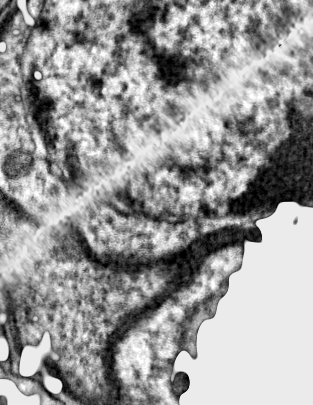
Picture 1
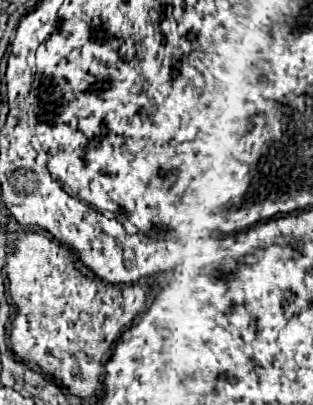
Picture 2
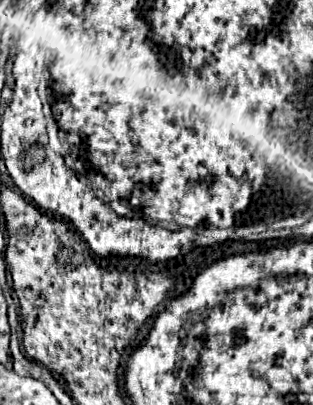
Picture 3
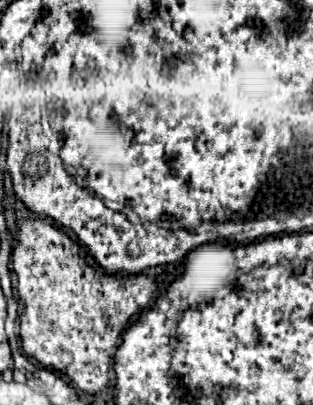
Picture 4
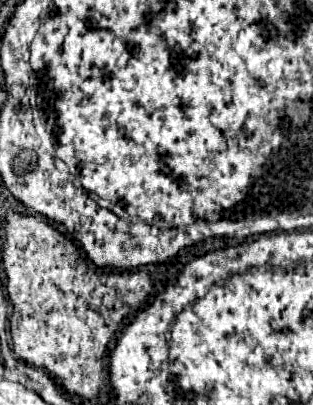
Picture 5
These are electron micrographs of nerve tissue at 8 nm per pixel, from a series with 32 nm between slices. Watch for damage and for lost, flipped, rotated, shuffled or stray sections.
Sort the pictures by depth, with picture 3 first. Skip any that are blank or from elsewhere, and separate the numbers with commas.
3, 1, 5, 4, 2

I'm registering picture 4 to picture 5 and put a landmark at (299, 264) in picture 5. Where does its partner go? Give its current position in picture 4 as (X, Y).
(307, 265)

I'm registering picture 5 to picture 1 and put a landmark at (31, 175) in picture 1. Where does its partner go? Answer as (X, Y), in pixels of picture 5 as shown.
(37, 172)

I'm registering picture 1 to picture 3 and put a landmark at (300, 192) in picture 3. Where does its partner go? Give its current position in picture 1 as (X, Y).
(299, 179)

